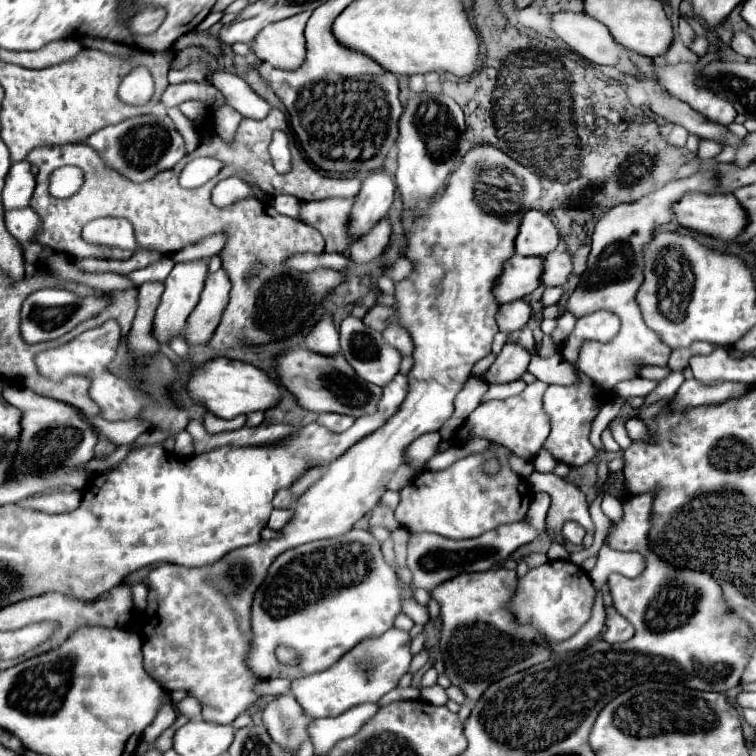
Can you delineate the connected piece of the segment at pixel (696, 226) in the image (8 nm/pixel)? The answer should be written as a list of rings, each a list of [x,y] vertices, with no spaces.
[[[686,193],[682,195],[680,201],[676,201],[672,205],[674,211],[674,223],[688,229],[688,231],[696,231],[714,239],[724,239],[730,241],[734,239],[738,233],[742,233],[742,225],[746,225],[746,217],[742,217],[742,207],[738,205],[738,201],[732,197],[732,193],[724,195],[724,193]]]

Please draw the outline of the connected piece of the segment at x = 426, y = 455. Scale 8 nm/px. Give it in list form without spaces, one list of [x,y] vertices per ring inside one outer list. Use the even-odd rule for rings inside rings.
[[[436,431],[436,433],[420,435],[416,441],[412,441],[412,445],[408,447],[408,457],[412,459],[414,469],[416,469],[416,467],[418,467],[418,471],[424,469],[426,461],[438,451],[440,441],[442,441],[442,437],[440,437],[438,431]]]

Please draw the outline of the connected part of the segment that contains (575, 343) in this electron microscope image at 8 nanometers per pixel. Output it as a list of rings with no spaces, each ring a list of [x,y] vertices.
[[[596,311],[592,315],[586,315],[576,321],[574,331],[570,333],[568,341],[562,347],[562,355],[574,363],[578,359],[578,349],[582,341],[596,339],[596,341],[606,343],[618,333],[618,329],[620,329],[620,321],[610,311]]]

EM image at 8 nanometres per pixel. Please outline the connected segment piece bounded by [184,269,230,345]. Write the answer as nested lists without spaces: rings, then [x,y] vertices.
[[[218,269],[206,279],[200,303],[188,317],[188,325],[184,329],[186,343],[204,345],[210,341],[228,305],[228,293],[230,293],[230,279],[226,277],[224,269]]]

